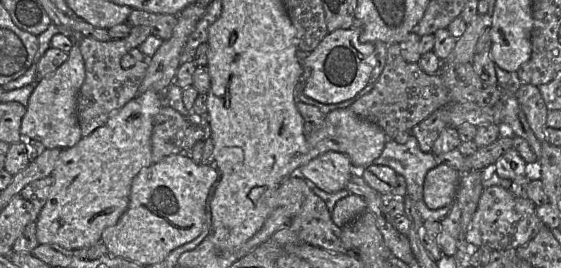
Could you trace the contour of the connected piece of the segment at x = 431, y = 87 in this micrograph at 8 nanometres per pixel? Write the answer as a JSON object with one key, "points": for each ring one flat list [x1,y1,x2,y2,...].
{"points":[[399,43,388,45,385,67,373,89,350,105,359,118,380,127,389,139,400,131,413,127,429,117,437,109,450,103,450,96,439,75,423,71,418,63,410,63,401,56]]}

